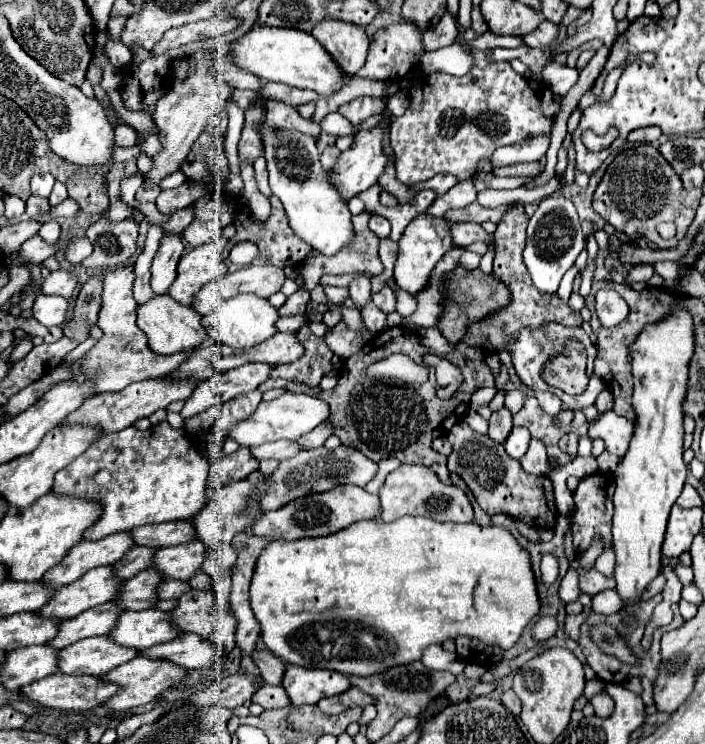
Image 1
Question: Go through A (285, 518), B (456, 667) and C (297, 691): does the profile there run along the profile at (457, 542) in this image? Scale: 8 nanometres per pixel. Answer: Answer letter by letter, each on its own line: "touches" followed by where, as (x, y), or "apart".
A: touches (322, 535)
B: touches (426, 647)
C: touches (318, 667)

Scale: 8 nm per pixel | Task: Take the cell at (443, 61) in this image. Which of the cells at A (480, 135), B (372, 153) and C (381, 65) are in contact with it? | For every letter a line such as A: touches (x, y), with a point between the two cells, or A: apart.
A: touches (453, 74)
B: apart
C: touches (420, 59)

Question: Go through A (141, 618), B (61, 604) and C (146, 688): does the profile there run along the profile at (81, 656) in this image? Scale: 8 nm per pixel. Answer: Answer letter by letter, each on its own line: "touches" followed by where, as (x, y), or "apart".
A: touches (121, 645)
B: apart
C: touches (120, 665)

